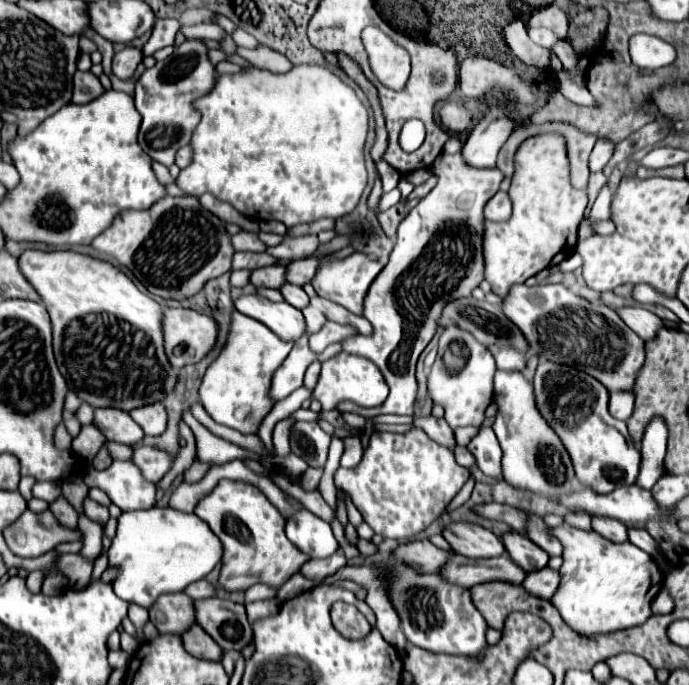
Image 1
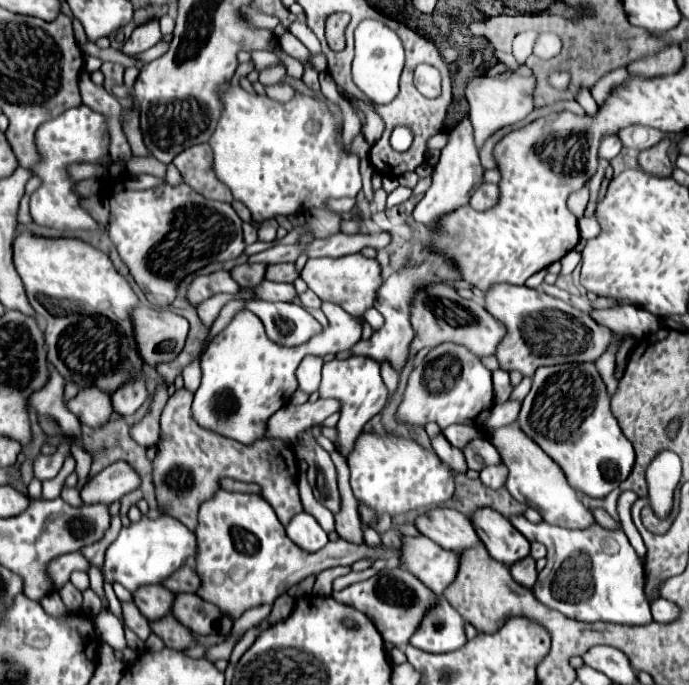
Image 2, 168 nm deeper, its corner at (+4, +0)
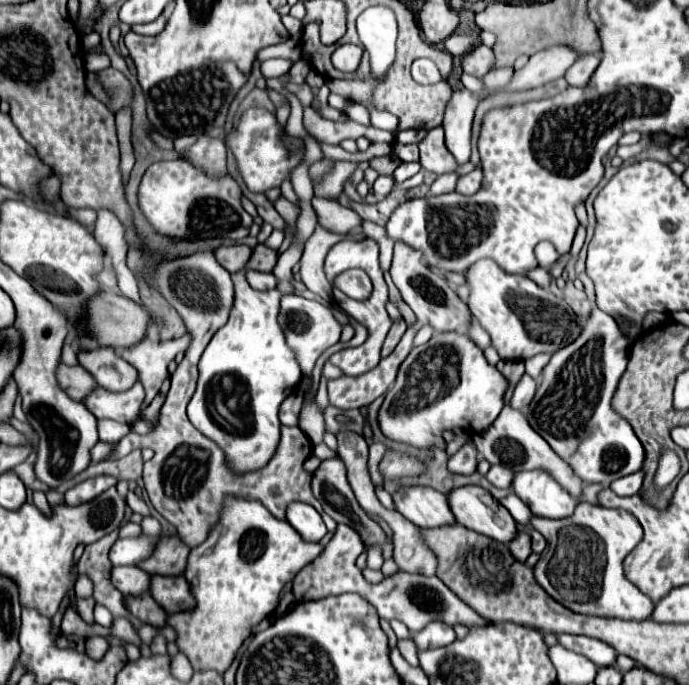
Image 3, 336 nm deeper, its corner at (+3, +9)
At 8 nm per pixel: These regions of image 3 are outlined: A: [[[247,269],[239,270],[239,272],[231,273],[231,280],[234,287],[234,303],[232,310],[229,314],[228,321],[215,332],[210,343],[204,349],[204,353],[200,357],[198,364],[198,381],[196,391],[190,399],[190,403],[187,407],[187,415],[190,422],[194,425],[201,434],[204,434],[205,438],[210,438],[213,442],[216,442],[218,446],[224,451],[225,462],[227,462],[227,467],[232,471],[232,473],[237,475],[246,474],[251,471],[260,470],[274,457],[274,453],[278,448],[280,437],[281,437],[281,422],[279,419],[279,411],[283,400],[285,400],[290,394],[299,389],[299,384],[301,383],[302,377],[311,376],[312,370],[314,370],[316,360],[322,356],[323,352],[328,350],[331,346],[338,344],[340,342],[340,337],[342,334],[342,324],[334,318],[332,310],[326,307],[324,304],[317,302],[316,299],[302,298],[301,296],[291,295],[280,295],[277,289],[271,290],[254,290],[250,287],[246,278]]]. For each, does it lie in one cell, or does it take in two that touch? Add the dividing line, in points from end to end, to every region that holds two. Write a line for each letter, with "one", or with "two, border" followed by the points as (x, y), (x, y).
A: two, border (282, 296), (278, 303), (277, 321), (303, 375)

